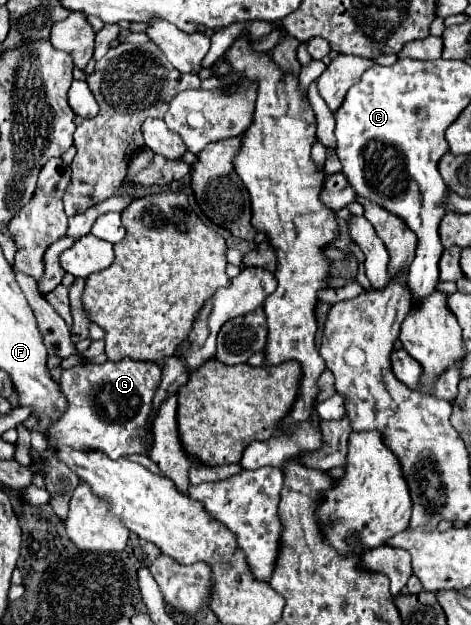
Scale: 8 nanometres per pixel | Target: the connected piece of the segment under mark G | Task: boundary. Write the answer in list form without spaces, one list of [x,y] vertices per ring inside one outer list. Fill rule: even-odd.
[[[105,361],[101,365],[77,365],[61,373],[59,387],[67,399],[67,409],[57,417],[47,431],[49,449],[61,447],[81,451],[101,451],[109,459],[119,459],[131,453],[147,453],[143,431],[147,431],[147,415],[151,415],[151,399],[159,385],[161,369],[145,361]]]

